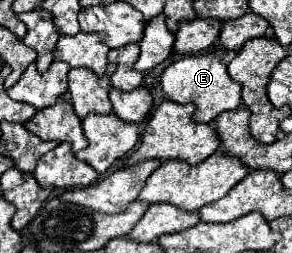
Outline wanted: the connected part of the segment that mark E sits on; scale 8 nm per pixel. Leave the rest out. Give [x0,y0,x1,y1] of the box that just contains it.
[161,53,241,123]

